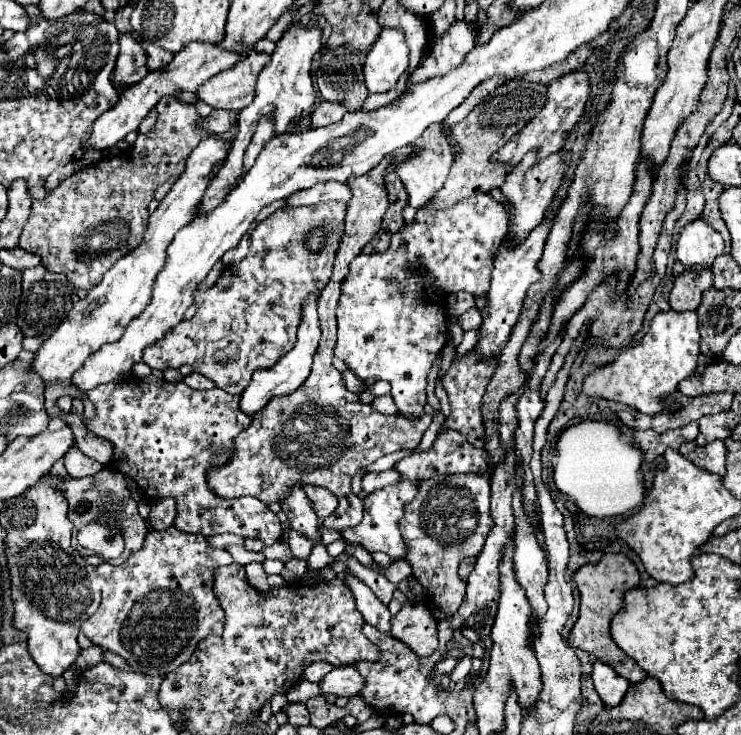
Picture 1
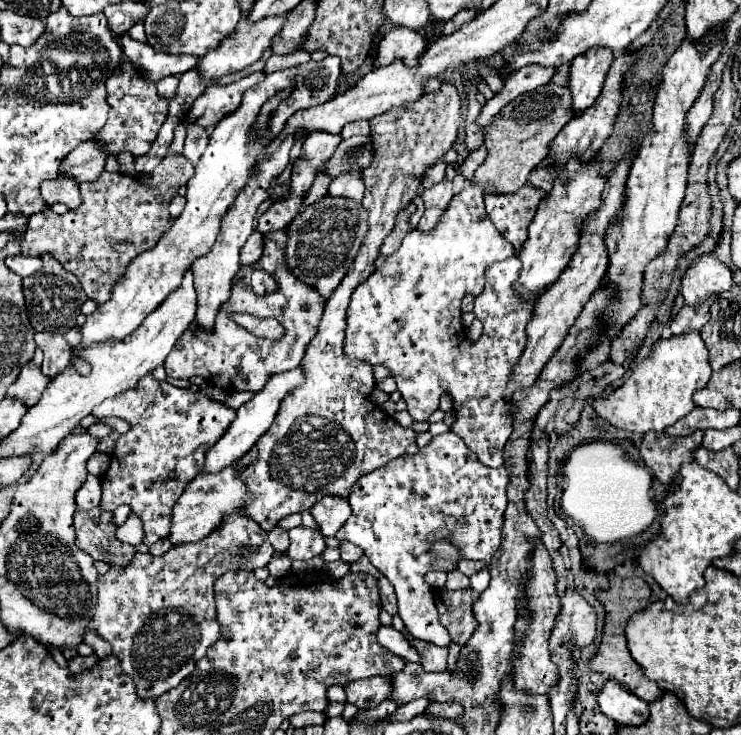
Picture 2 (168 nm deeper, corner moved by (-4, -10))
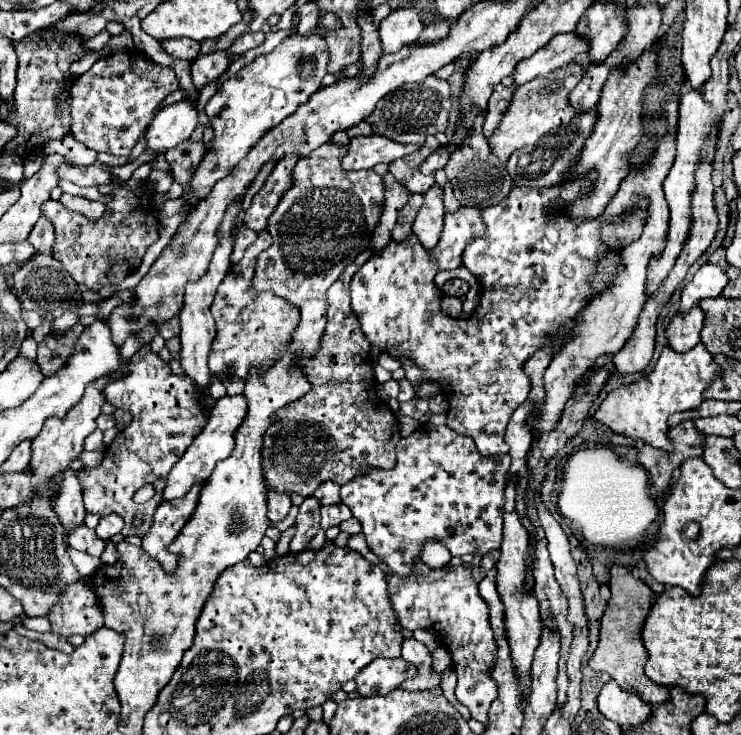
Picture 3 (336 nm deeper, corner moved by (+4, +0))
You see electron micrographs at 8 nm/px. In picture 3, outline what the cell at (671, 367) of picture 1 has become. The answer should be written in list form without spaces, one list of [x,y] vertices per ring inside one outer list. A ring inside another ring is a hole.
[[[702,342],[684,354],[678,354],[670,346],[664,346],[652,372],[644,376],[646,382],[624,384],[608,392],[606,400],[598,406],[594,416],[598,422],[606,424],[616,434],[644,440],[654,448],[670,450],[672,444],[666,438],[668,416],[672,416],[674,412],[698,408],[698,404],[702,402],[702,390],[712,382],[716,374],[718,366],[712,364],[712,354],[708,354]]]

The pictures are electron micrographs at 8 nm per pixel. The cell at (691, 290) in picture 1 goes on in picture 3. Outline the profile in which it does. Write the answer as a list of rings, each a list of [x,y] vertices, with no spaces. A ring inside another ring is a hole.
[[[696,304],[690,312],[682,314],[678,312],[668,328],[666,328],[666,338],[668,344],[676,350],[676,352],[686,352],[690,350],[694,344],[700,342],[700,330],[702,330],[702,322],[704,322],[704,312],[702,308]]]

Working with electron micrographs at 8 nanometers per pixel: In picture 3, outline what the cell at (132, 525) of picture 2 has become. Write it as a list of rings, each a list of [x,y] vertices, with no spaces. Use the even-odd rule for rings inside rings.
[[[108,514],[108,516],[102,516],[100,518],[100,524],[96,526],[96,534],[102,538],[102,540],[108,540],[110,536],[118,534],[120,530],[124,528],[124,522],[118,514]]]

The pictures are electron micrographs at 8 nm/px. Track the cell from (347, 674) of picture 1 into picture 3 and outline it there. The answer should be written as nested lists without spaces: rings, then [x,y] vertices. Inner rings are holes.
[[[376,658],[372,660],[362,672],[358,672],[356,680],[356,692],[362,696],[374,696],[374,694],[388,694],[394,688],[398,688],[400,682],[406,678],[414,678],[414,664],[406,664],[402,658]]]

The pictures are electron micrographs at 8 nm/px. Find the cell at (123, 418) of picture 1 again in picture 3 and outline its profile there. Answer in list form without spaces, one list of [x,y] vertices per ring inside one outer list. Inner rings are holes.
[[[142,348],[138,354],[134,354],[124,376],[106,384],[102,394],[114,408],[128,410],[132,414],[132,422],[126,430],[118,432],[118,436],[106,448],[104,460],[96,468],[82,468],[78,472],[84,486],[84,506],[86,512],[98,516],[116,512],[124,520],[122,534],[136,534],[142,538],[150,530],[152,516],[162,502],[162,488],[166,488],[170,468],[202,432],[208,416],[202,416],[202,404],[198,404],[198,388],[194,388],[194,380],[172,374],[170,366],[162,362],[158,354],[150,352],[150,348]],[[144,484],[152,484],[156,496],[150,502],[136,504],[132,496]],[[136,512],[144,514],[144,526],[140,530],[132,528],[132,518]]]

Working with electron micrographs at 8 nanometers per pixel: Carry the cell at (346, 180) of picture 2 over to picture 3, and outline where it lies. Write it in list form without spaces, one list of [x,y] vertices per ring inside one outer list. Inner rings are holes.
[[[354,136],[348,144],[348,154],[342,158],[342,170],[368,170],[378,162],[390,164],[402,156],[416,152],[420,146],[416,144],[398,144],[386,136]]]

